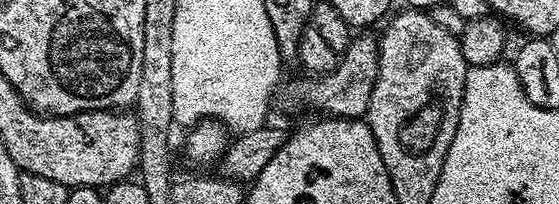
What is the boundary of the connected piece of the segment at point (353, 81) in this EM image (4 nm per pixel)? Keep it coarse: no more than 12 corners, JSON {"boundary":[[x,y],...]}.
{"boundary":[[354,36],[331,73],[286,85],[281,103],[364,118],[378,38]]}

